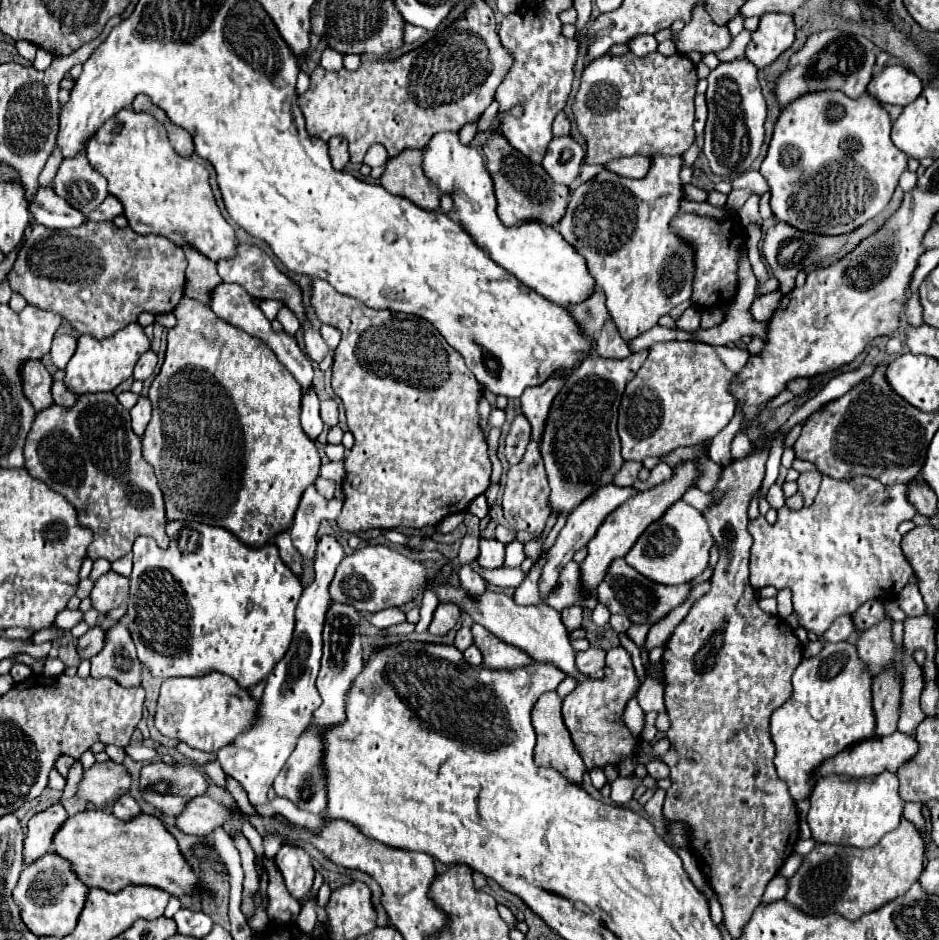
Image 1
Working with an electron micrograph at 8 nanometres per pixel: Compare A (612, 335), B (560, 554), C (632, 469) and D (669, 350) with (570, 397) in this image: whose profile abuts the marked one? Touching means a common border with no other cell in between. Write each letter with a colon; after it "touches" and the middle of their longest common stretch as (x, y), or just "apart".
A: touches (611, 357)
B: touches (588, 496)
C: touches (617, 471)
D: touches (620, 402)

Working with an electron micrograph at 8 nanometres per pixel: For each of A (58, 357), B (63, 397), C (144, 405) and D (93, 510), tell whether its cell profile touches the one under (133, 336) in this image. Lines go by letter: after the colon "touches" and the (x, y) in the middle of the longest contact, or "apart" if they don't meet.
A: touches (72, 354)
B: touches (70, 389)
C: apart
D: touches (95, 392)

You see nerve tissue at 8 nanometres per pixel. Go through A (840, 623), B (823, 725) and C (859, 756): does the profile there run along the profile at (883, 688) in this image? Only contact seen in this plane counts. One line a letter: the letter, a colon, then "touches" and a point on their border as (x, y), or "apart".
A: apart
B: touches (872, 708)
C: touches (886, 735)

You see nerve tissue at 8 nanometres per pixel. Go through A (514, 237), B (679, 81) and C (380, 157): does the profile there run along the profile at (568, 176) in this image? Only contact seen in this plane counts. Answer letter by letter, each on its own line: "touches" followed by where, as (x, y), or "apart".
A: apart
B: touches (585, 152)
C: apart

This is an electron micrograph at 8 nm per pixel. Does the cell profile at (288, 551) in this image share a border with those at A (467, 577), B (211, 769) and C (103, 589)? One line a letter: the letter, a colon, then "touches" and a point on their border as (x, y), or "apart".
A: apart
B: apart
C: apart

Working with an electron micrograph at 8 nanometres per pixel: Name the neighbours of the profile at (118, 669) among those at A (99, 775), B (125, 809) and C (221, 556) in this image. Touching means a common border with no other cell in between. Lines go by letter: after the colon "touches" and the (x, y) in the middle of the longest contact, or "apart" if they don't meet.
A: apart
B: apart
C: touches (133, 644)

